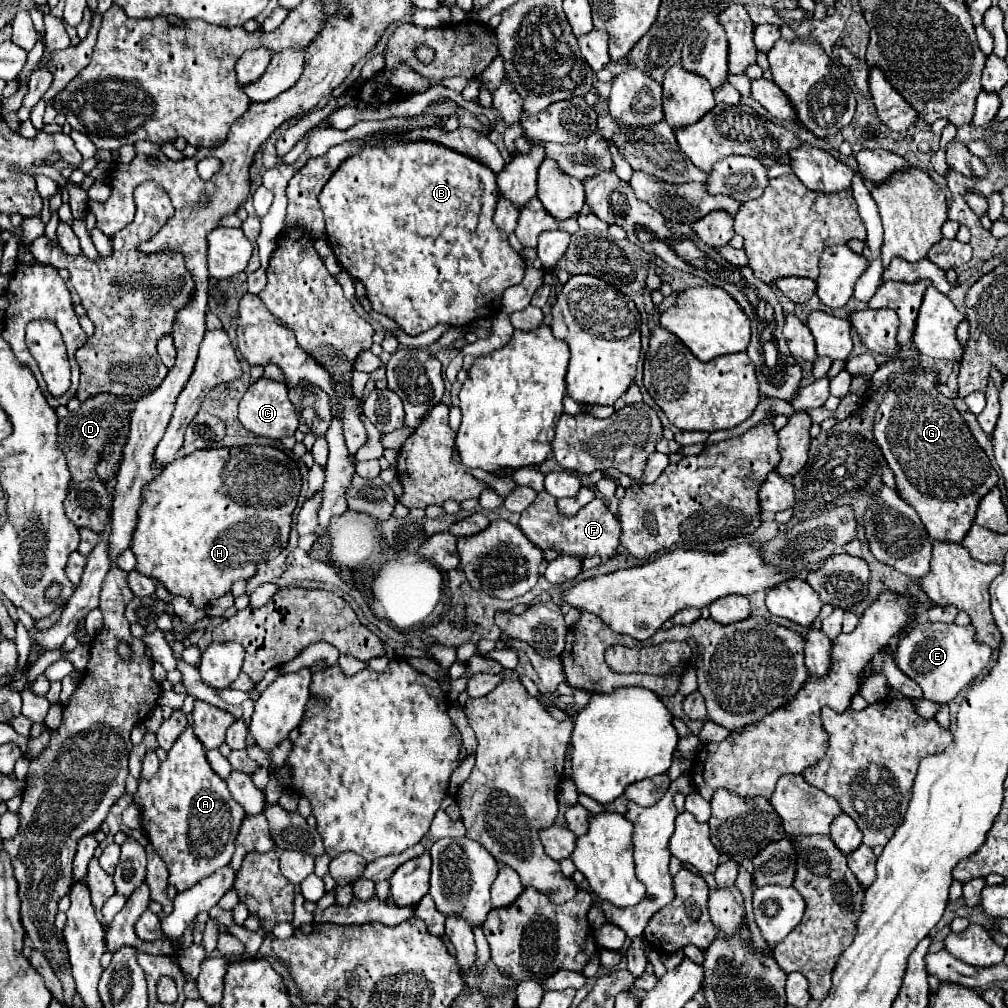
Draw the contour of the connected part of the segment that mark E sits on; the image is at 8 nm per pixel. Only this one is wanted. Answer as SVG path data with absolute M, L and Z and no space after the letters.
M918 624L898 644L894 660L898 668L916 680L924 696L932 702L950 702L964 690L990 662L992 648L976 640L974 626L956 624Z

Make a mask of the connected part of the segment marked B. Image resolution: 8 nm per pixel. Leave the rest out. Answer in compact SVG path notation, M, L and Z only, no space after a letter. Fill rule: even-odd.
M398 134L376 140L346 158L318 198L326 220L326 238L340 266L366 286L372 308L396 320L410 336L422 334L436 324L468 326L476 318L494 318L500 312L502 292L518 284L526 268L524 260L508 244L508 238L498 234L492 222L498 204L496 174L486 164L438 142L406 142Z

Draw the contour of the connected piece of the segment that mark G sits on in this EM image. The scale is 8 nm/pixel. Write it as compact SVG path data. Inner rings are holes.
M926 370L924 376L898 376L890 378L890 386L886 388L886 396L878 406L874 436L888 460L896 476L896 486L902 498L910 502L910 506L918 512L920 520L926 526L926 532L932 540L938 542L956 542L960 544L968 534L970 526L974 524L976 510L980 500L996 486L998 474L992 468L988 456L972 438L966 422L952 406L952 402L942 396L936 388L936 374Z

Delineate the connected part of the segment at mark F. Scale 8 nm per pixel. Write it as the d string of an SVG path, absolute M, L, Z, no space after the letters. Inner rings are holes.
M542 490L536 494L536 500L522 512L518 526L542 550L552 548L558 550L560 554L570 554L578 558L586 556L612 558L616 554L616 548L620 546L620 522L612 516L602 498L594 498L592 502L588 502L584 508L580 508L576 516L564 518L556 510L556 500Z

